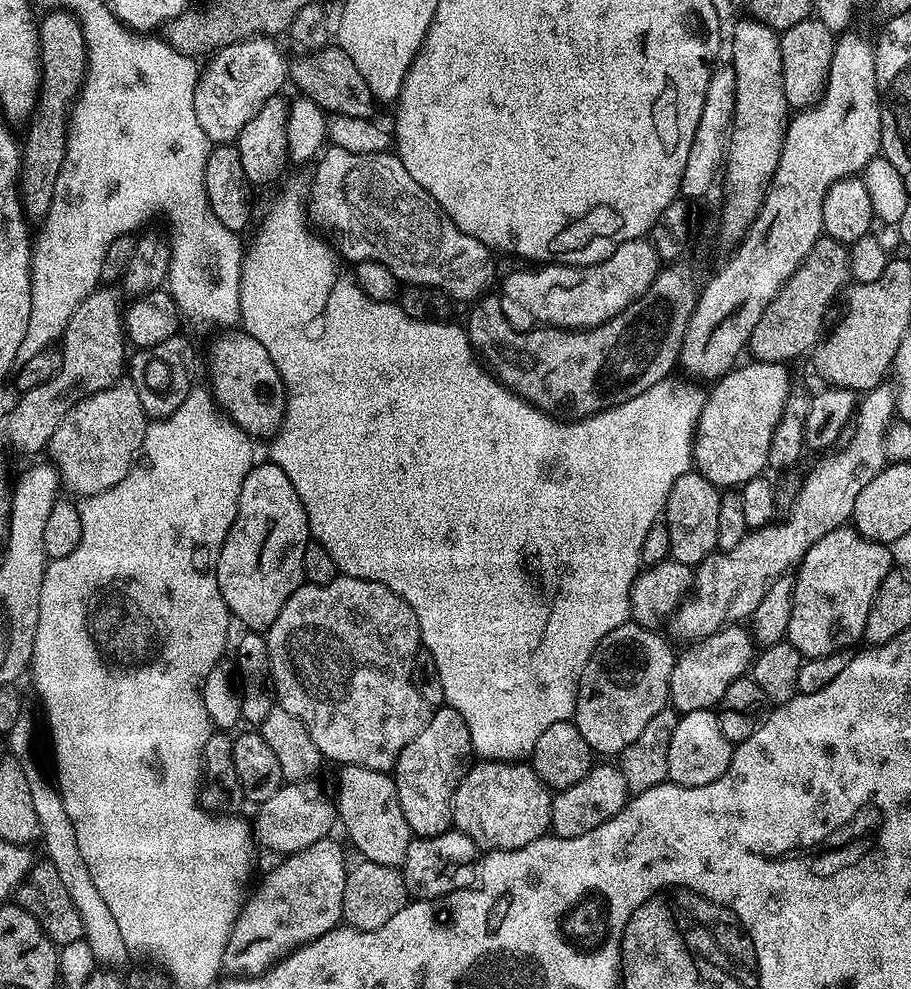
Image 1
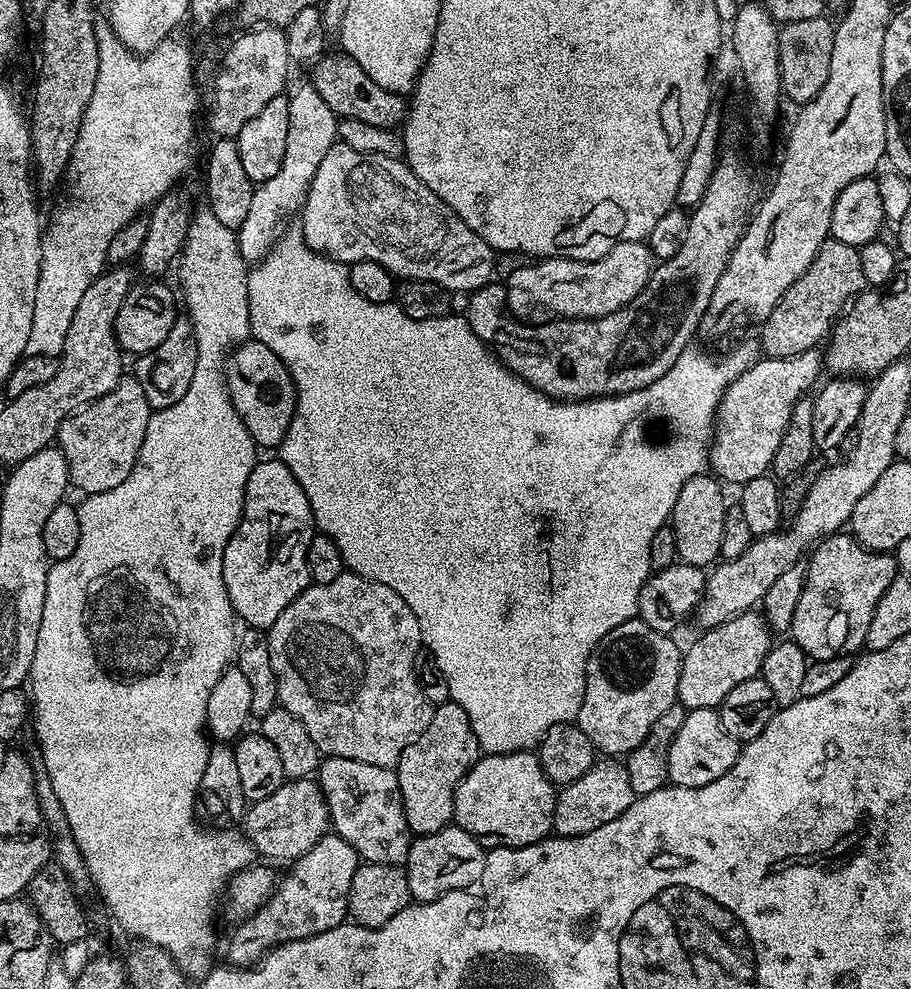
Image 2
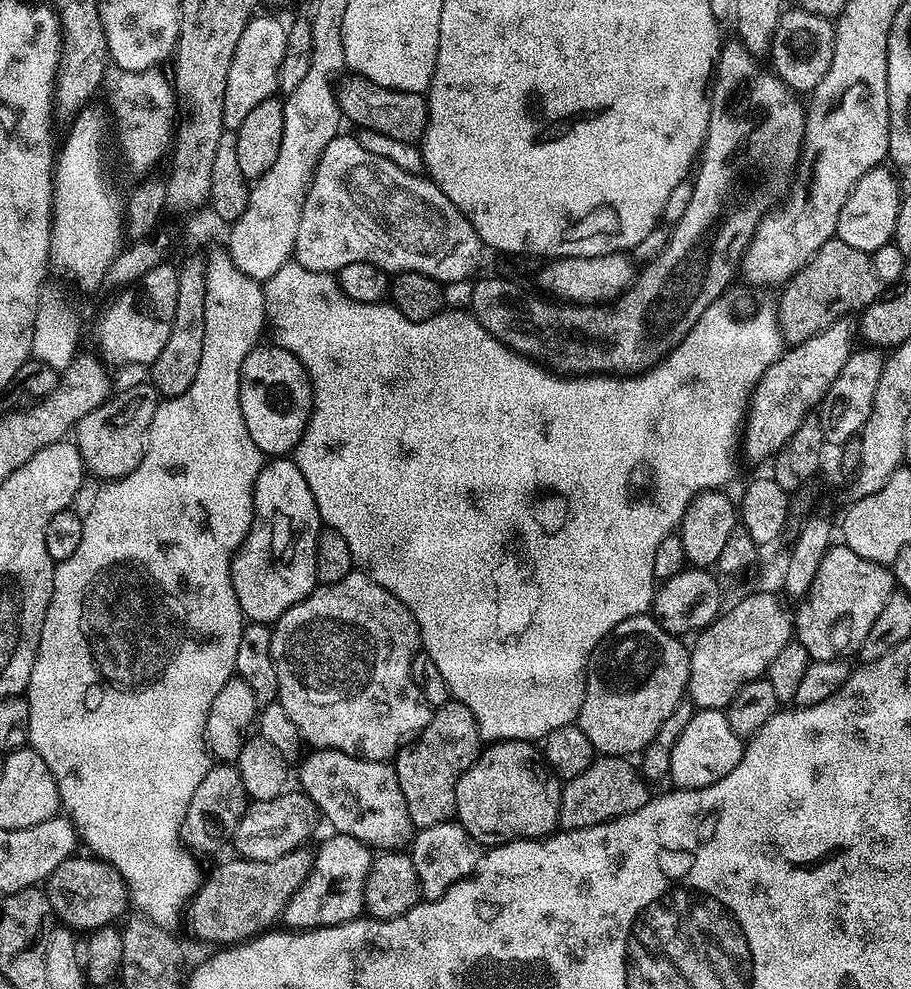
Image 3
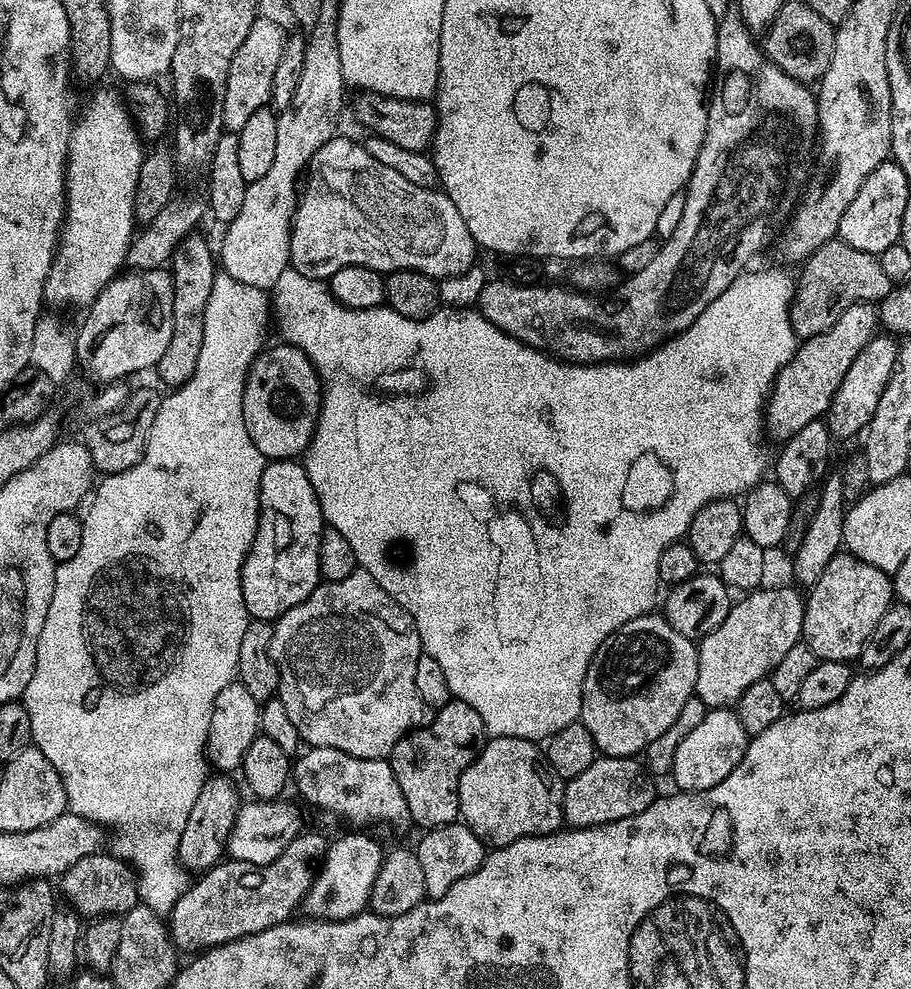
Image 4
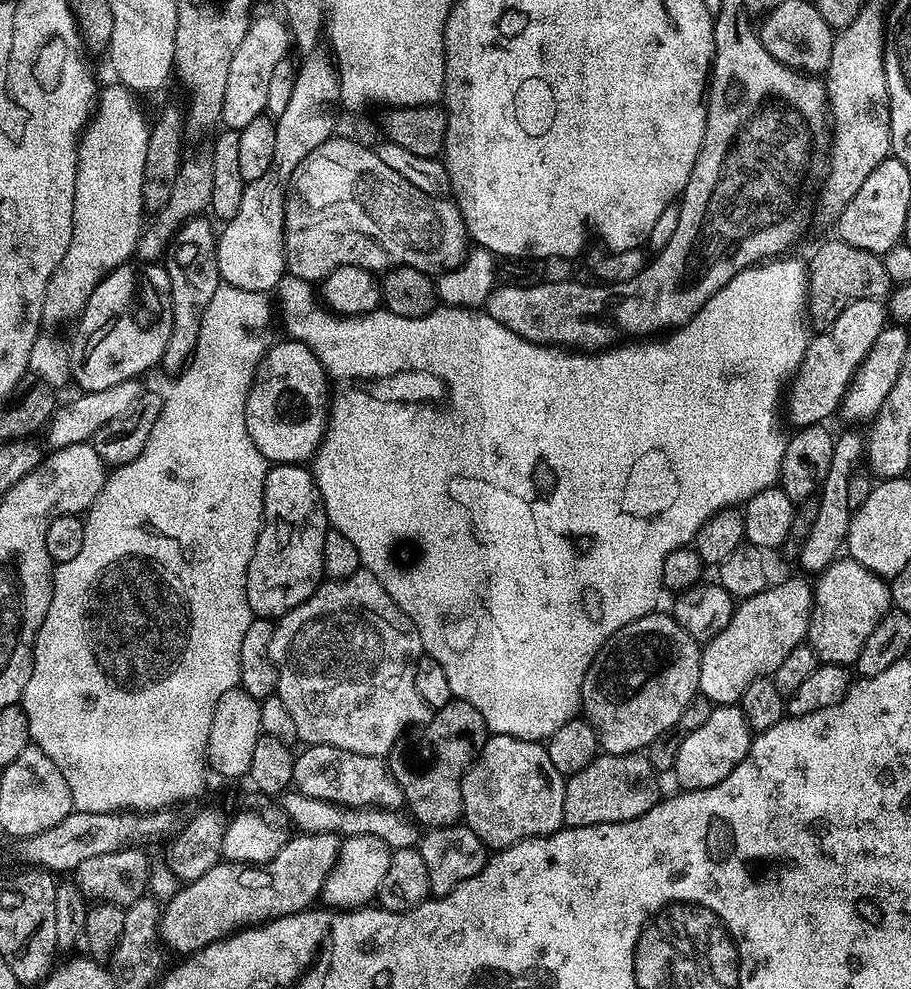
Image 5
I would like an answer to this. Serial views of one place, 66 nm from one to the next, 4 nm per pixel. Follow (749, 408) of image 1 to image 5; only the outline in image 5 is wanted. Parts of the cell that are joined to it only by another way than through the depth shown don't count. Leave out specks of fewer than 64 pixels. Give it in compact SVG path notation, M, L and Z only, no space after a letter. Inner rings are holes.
M879 299L854 302L854 306L846 306L846 310L842 310L842 314L834 318L828 329L817 331L809 339L800 369L790 386L792 420L796 428L824 424L831 416L835 417L839 413L840 403L843 402L856 371L870 354L870 346L874 346L878 334L882 334L886 326L886 308L880 304L883 303Z

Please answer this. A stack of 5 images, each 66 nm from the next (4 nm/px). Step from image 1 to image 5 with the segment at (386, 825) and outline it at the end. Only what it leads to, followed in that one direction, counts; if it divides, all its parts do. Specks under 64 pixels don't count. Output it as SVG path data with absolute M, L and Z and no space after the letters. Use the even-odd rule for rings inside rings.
M309 744L294 762L293 785L310 798L355 808L395 808L404 804L404 795L392 771L381 757L338 750L338 746Z

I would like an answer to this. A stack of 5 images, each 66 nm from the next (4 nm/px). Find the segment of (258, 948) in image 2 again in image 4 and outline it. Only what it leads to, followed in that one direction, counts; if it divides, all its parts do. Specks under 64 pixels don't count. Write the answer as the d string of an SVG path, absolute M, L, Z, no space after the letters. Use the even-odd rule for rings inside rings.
M348 832L338 837L333 844L331 841L304 899L303 915L326 920L348 920L352 916L361 915L369 907L368 899L374 878L378 878L378 870L385 855L385 849L380 849L379 842L364 832Z

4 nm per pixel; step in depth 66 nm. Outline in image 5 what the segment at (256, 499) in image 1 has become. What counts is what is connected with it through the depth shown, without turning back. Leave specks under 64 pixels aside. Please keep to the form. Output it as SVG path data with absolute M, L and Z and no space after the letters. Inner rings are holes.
M272 464L266 474L264 487L264 524L260 528L258 542L254 546L254 554L250 558L246 574L246 598L250 598L253 617L285 616L315 594L325 579L322 546L329 530L328 515L311 471L298 464Z

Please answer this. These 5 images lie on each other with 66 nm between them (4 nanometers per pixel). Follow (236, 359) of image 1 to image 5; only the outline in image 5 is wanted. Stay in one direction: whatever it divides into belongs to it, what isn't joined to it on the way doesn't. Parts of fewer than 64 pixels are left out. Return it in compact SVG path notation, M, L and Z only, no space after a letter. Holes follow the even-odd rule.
M284 338L284 341L273 343L264 356L264 361L256 367L256 377L246 404L246 430L254 438L254 446L272 464L303 465L311 461L320 449L324 433L328 431L330 413L330 381L328 371L319 356L310 346L301 340Z

